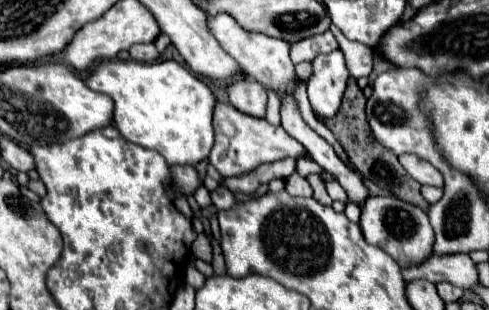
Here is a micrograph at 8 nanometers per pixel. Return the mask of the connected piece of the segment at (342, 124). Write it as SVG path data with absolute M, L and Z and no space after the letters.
M350 78L338 114L330 120L324 120L324 124L332 130L336 140L342 144L346 156L356 166L356 170L360 172L362 178L368 178L374 184L378 184L380 188L390 190L396 198L400 198L404 202L410 202L414 206L420 206L422 210L428 210L430 204L420 194L420 184L402 168L402 164L398 162L398 156L392 154L390 150L384 150L384 146L380 146L380 142L378 144L372 142L372 130L368 130L368 116L364 114L364 106L366 106L366 96L360 90L360 86L356 84L356 80Z

